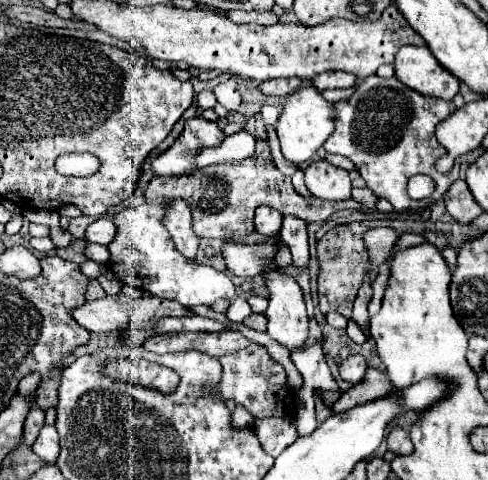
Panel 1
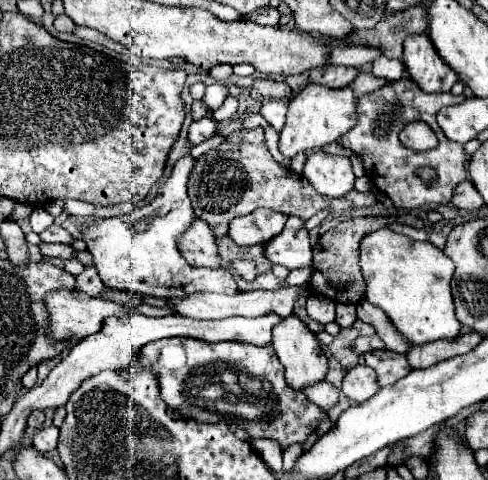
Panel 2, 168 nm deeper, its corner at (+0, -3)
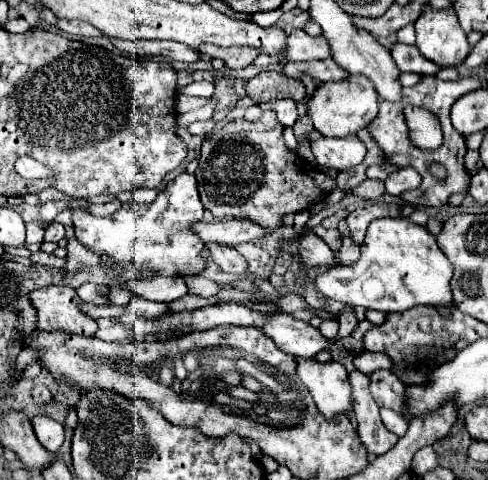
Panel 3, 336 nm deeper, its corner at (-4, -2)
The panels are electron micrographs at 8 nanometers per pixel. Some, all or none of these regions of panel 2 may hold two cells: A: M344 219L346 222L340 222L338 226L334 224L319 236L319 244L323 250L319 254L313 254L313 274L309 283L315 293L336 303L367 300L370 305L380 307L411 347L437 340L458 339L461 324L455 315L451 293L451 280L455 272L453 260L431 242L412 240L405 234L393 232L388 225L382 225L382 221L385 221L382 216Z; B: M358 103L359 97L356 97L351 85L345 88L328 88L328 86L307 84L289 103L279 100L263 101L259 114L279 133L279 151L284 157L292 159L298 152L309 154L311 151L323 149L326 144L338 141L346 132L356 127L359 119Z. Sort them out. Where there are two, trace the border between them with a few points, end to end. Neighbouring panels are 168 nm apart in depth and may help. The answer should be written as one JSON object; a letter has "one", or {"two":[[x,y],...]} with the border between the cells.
{"A":{"two":[[382,225],[369,231],[358,245],[358,263],[364,285],[363,299]]},"B":{"two":[[287,103],[285,122],[282,129],[278,132]]}}

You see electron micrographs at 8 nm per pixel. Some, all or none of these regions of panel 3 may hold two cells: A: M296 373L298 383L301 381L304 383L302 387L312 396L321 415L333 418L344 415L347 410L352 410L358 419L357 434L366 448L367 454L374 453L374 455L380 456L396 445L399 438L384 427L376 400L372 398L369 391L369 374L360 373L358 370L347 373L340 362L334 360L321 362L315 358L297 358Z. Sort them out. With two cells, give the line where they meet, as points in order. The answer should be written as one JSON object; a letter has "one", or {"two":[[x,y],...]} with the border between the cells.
{"A":{"two":[[349,373],[348,382],[350,385],[352,409]]}}

